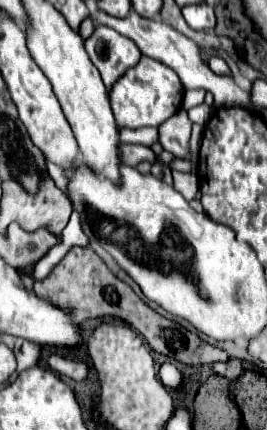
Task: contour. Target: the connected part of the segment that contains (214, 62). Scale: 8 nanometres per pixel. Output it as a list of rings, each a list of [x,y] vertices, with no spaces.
[[[210,57],[208,67],[210,67],[216,75],[226,75],[226,77],[230,77],[230,75],[232,75],[232,73],[230,73],[230,67],[228,67],[228,65],[226,65],[226,61],[224,61],[224,59],[220,59],[220,57]]]

